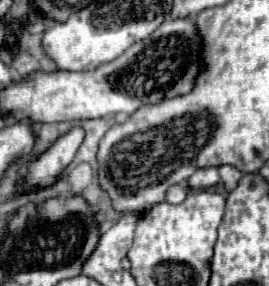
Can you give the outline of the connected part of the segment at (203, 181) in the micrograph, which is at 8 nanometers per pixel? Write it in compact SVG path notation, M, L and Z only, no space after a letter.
M207 167L207 169L197 169L191 177L189 177L189 187L191 189L211 189L219 183L219 173L215 167Z

